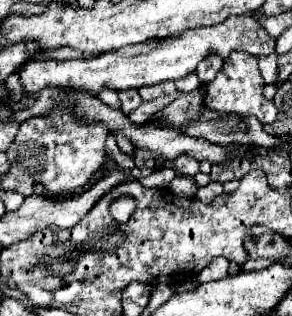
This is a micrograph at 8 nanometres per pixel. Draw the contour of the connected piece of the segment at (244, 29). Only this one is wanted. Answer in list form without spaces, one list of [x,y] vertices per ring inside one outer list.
[[[230,16],[216,28],[194,28],[170,36],[168,40],[130,44],[88,60],[28,60],[18,66],[16,74],[28,94],[36,94],[42,88],[76,88],[76,92],[92,92],[92,96],[98,96],[104,88],[120,92],[154,86],[164,80],[180,80],[208,54],[226,58],[234,50],[244,50],[254,56],[268,56],[276,50],[276,40],[272,40],[272,36],[268,36],[268,32],[252,16]]]

